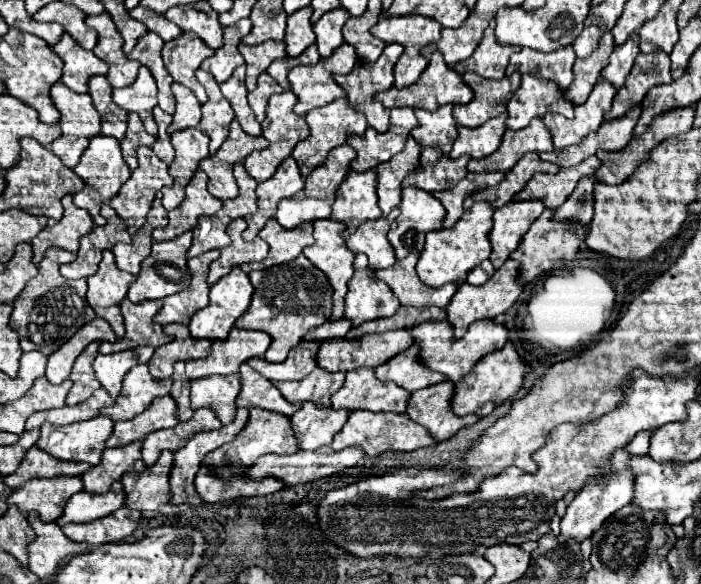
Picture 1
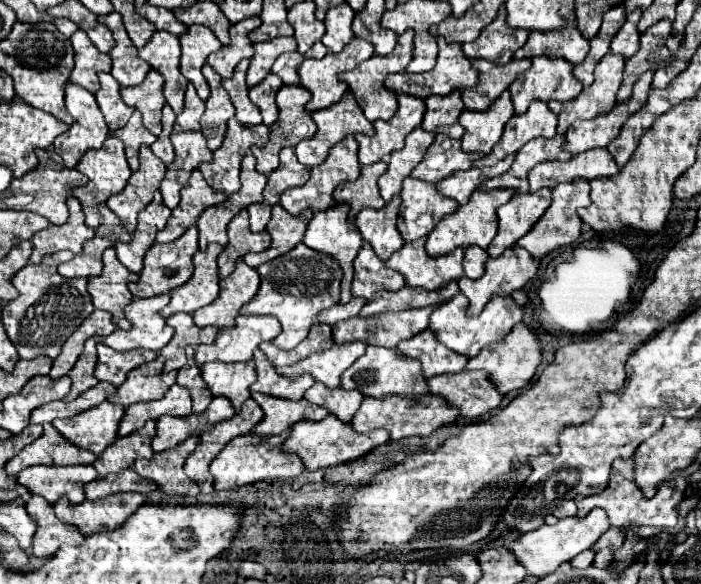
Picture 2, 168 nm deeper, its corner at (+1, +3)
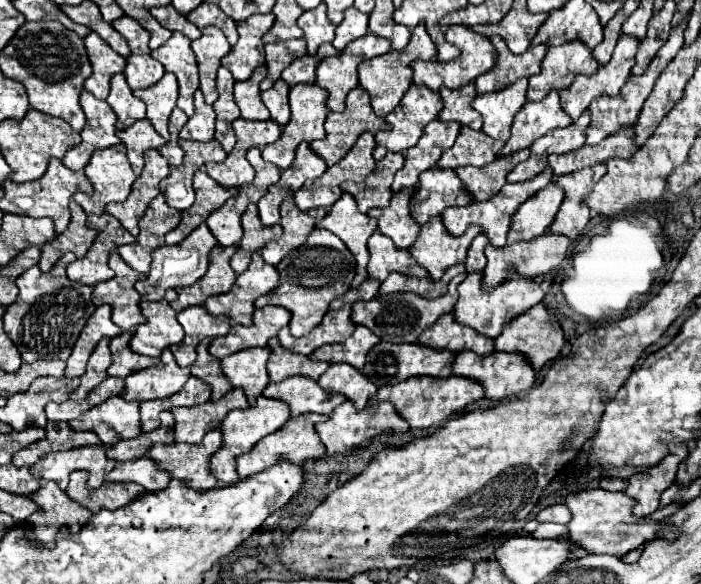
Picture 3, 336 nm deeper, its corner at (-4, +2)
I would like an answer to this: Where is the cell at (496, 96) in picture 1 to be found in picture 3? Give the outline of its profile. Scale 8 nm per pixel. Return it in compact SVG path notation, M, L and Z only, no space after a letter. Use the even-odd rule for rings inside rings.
M491 36L491 42L497 48L499 58L497 58L493 70L481 74L475 80L477 94L501 90L501 88L509 86L511 82L515 82L517 78L523 78L523 76L529 78L529 76L539 74L539 66L543 62L543 56L545 56L545 50L547 50L545 44L531 46L523 54L513 54L507 48L507 44L505 44L505 40L501 36Z

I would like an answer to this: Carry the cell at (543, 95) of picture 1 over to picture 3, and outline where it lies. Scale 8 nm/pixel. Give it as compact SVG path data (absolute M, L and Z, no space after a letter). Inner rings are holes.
M573 40L563 46L549 46L541 64L541 72L529 78L527 100L541 100L551 90L567 88L575 74L593 74L599 68L587 44Z

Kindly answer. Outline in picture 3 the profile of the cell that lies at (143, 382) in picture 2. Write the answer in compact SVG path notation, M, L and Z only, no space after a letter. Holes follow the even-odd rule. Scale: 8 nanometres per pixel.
M169 348L163 351L160 361L161 364L153 368L139 370L127 376L121 398L143 402L143 400L169 398L171 394L175 394L175 390L181 390L183 384L189 380L191 370L179 366Z

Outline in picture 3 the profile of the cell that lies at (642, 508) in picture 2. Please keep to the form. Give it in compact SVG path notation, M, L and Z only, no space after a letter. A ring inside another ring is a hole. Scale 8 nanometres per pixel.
M589 488L565 498L565 506L571 510L571 522L567 524L565 538L575 542L589 554L611 554L623 558L627 552L637 550L645 542L657 538L657 534L665 534L667 526L661 522L653 522L649 518L635 518L631 514L631 498L623 492L607 492L601 488Z

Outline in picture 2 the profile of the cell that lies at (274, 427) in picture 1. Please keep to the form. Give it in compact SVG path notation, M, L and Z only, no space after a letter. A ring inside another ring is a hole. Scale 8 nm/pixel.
M254 393L252 399L262 407L264 417L250 432L259 435L278 435L285 429L310 417L316 409L308 401L278 401L276 397L262 397Z

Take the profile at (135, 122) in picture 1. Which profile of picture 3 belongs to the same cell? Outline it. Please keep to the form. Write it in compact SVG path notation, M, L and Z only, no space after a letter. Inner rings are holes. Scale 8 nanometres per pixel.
M147 118L135 122L133 126L125 128L123 132L117 132L117 136L127 146L127 158L137 176L143 170L143 154L151 148L159 150L165 144L165 140L155 132L155 128L151 126L151 122Z

